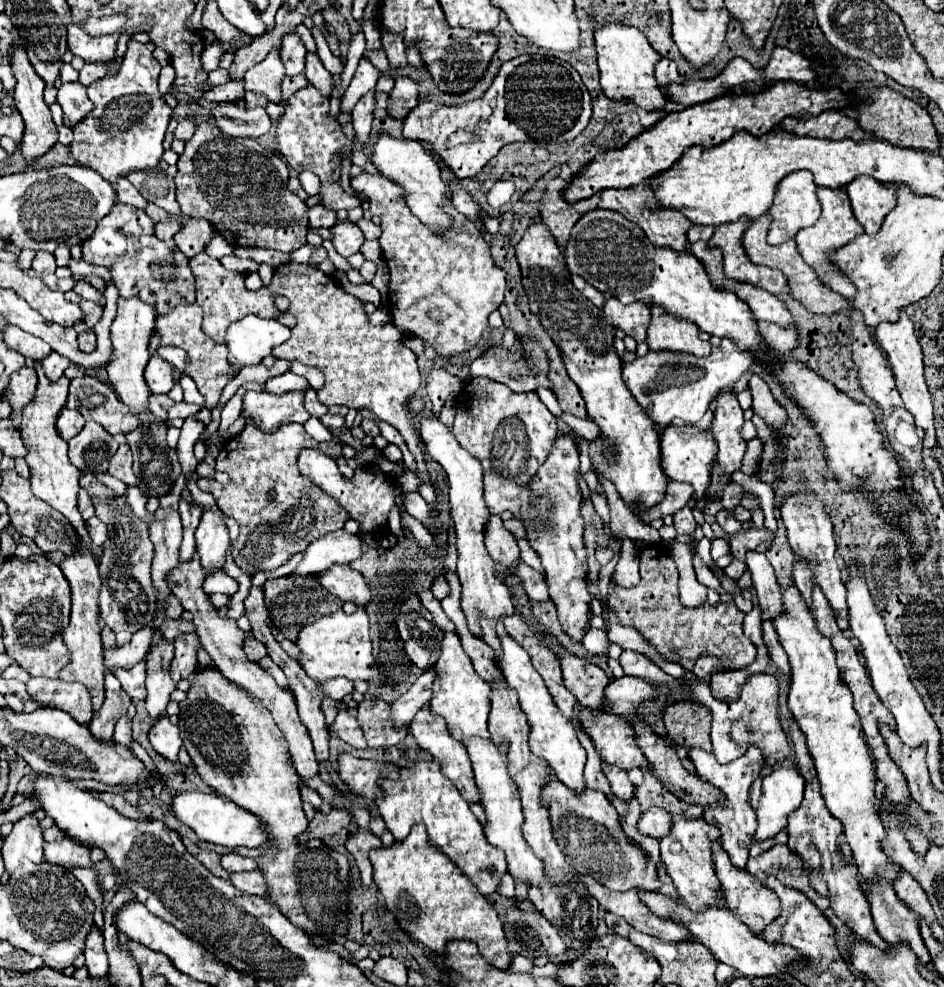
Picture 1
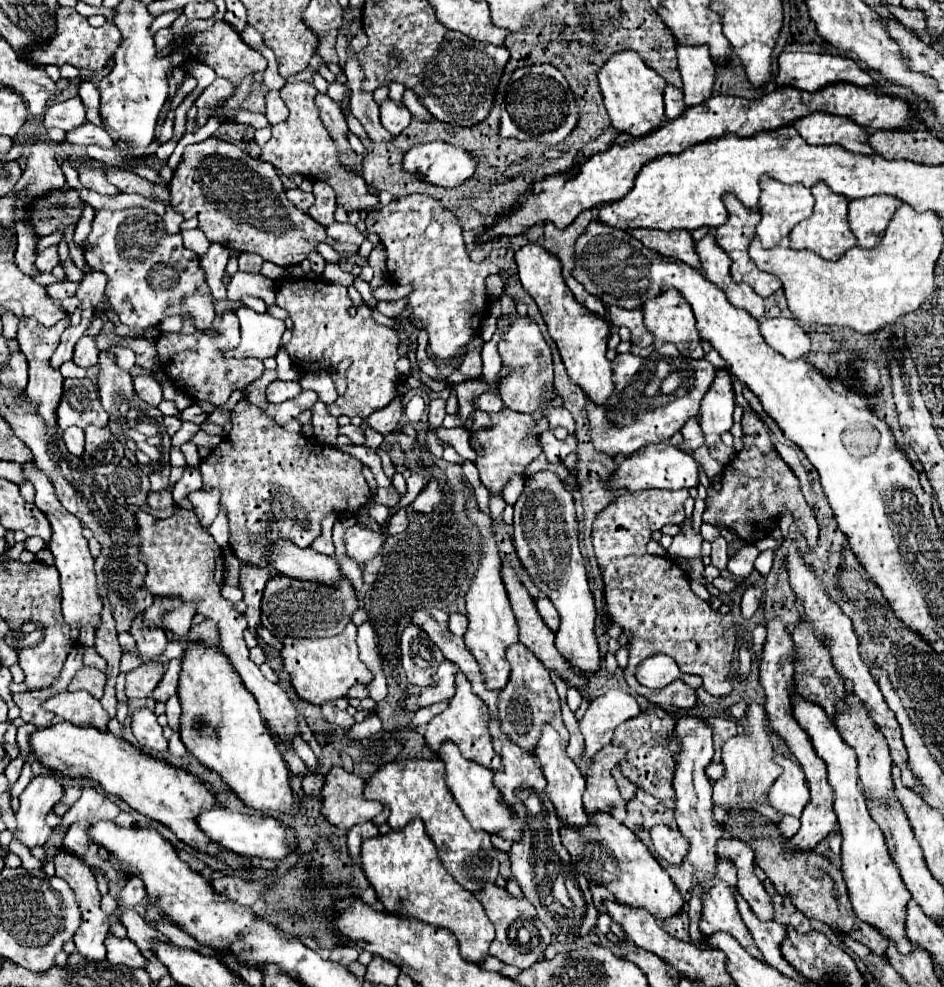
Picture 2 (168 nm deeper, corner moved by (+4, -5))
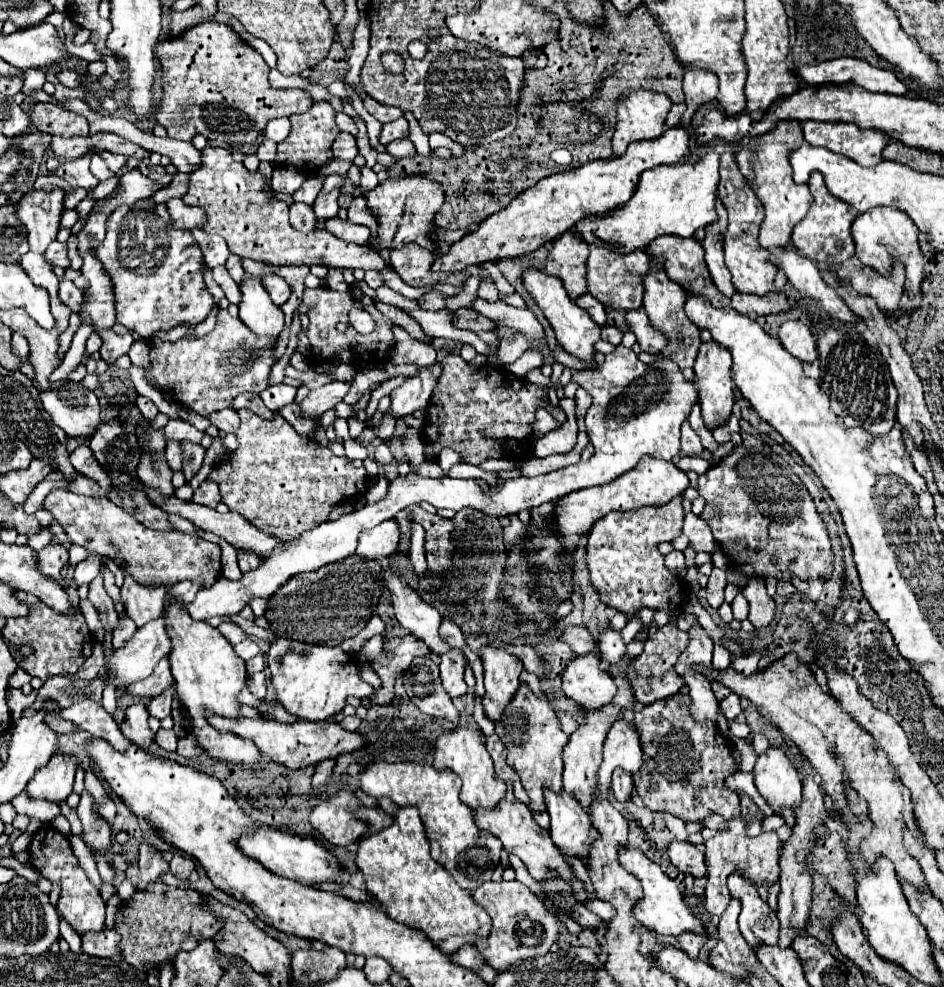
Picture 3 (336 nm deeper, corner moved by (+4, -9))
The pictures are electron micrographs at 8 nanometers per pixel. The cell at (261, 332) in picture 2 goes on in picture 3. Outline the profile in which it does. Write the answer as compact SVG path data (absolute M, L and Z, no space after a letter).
M247 276L239 282L241 302L239 318L257 334L275 338L283 330L283 310L273 304L259 276Z

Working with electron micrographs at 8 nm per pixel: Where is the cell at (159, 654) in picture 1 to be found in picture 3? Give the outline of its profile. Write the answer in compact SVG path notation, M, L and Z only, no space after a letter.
M125 576L121 598L125 602L127 616L137 624L137 628L145 626L149 620L161 618L165 612L165 588L157 590L153 586L141 586L139 582L133 582L131 576Z

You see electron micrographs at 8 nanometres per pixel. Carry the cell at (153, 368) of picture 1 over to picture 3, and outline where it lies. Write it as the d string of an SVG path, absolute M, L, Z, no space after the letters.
M139 396L139 398L135 400L135 404L137 404L137 408L139 408L141 416L143 416L143 418L147 418L147 420L153 420L153 418L159 414L157 406L155 406L149 398L145 398L145 396Z

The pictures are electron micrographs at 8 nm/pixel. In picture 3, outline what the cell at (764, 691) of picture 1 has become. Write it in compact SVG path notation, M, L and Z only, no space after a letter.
M743 818L729 820L729 830L717 832L705 842L705 860L707 860L707 890L705 890L705 908L713 916L721 916L731 896L727 890L727 876L737 872L745 874L755 886L773 886L779 880L779 836L777 832L763 832L761 836L749 838L745 832Z

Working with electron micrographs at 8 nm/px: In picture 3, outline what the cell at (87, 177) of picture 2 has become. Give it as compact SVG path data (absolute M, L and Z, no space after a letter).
M81 156L77 160L65 160L55 170L57 176L67 180L71 186L81 186L85 190L93 190L99 180L89 170L89 156Z

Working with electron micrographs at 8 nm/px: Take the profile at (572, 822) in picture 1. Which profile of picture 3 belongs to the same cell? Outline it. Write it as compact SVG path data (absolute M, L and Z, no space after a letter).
M633 848L621 852L619 858L621 858L621 864L625 866L625 870L629 870L633 876L637 876L641 880L641 884L643 884L645 896L633 908L633 914L645 928L649 928L649 930L653 930L657 934L665 934L665 936L679 936L683 932L693 932L693 934L701 934L701 936L707 934L701 920L697 916L693 916L691 910L685 906L677 884L657 864L653 864L645 854L641 854L639 850L633 850Z

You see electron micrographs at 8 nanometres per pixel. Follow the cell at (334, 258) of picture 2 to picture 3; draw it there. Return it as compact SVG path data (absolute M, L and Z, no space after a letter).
M329 268L327 276L327 286L339 292L348 292L349 285L344 281L342 271L336 268Z

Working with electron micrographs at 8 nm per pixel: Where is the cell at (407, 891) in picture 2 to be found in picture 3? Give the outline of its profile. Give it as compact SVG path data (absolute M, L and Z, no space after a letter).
M409 806L399 808L399 812L393 816L391 826L383 828L381 832L377 832L373 836L359 840L359 852L357 852L355 862L367 882L369 894L373 894L373 898L383 906L383 910L393 920L397 920L409 928L421 930L445 954L453 954L463 944L475 944L477 938L485 938L489 934L489 930L491 930L489 914L479 904L473 902L473 898L469 896L467 890L459 888L459 884L453 880L453 876L443 866L439 866L431 858L429 842L427 842L421 818L415 808L409 808Z

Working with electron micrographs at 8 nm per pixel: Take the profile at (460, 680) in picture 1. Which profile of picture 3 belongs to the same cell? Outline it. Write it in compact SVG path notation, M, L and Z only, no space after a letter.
M461 714L461 724L455 728L453 734L441 734L437 738L437 748L435 748L435 764L437 770L451 770L463 780L461 788L461 802L469 806L471 810L477 808L493 808L497 802L505 798L507 786L503 780L497 778L493 770L493 760L487 752L487 748L481 744L479 738L479 726L471 720L469 714Z

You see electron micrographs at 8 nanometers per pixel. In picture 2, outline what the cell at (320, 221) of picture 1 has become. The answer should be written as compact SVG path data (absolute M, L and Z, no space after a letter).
M315 182L313 194L315 194L315 204L309 208L309 214L321 226L329 226L335 220L333 218L333 212L335 212L333 188L329 188L325 182Z

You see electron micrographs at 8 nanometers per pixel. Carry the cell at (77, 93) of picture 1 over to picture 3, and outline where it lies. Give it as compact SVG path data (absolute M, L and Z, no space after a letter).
M99 152L101 158L105 158L107 166L111 172L115 172L117 176L129 172L129 170L135 170L139 168L139 160L137 158L125 158L125 156L119 156L119 154L111 154L111 152Z

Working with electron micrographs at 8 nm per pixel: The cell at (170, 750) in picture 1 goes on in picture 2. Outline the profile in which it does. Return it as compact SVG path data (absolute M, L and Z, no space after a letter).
M149 708L135 710L131 728L141 746L145 746L157 754L167 752L167 738L163 736L163 728L157 724L157 716L153 714L153 710L149 710Z

